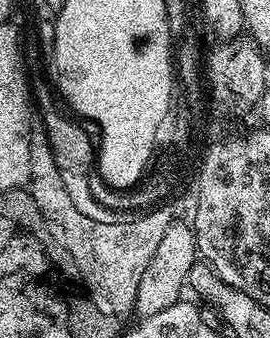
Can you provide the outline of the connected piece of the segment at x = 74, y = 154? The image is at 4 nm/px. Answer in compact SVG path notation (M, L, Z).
M39 82L34 83L33 98L36 107L43 112L41 124L46 128L46 136L53 148L54 159L57 168L61 172L61 180L64 181L65 188L68 189L69 196L72 197L73 204L76 205L80 213L84 213L89 220L100 221L101 224L119 224L129 220L128 213L122 210L111 209L97 202L87 186L89 173L95 164L95 144L92 144L86 132L73 121L65 118L55 110L53 96L47 85Z

